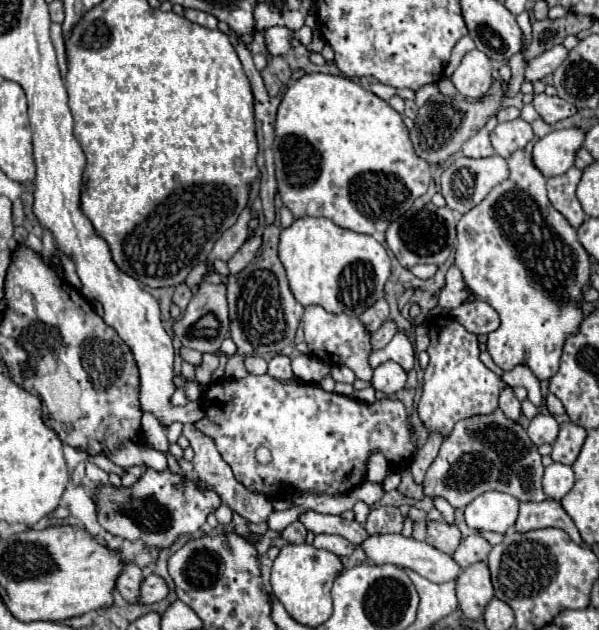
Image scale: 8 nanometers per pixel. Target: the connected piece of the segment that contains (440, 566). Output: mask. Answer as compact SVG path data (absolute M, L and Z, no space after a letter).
M370 535L362 543L362 549L368 555L368 559L372 559L376 565L384 565L384 563L400 565L400 567L406 567L406 569L420 573L422 577L426 577L434 583L454 581L460 573L460 565L456 565L456 561L450 555L430 547L428 543L420 543L420 541L416 541L412 537L404 537L404 535Z

